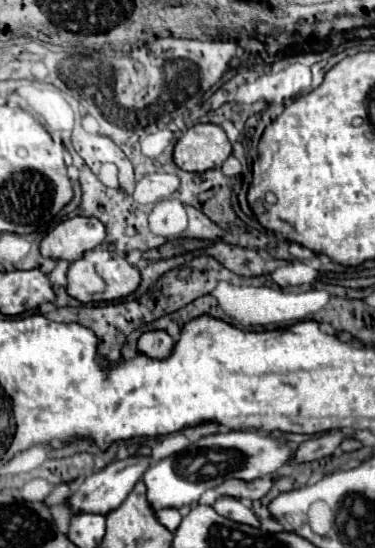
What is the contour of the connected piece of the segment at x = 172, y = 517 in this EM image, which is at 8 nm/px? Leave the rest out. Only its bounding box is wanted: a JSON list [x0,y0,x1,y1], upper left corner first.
[157,508,181,532]

